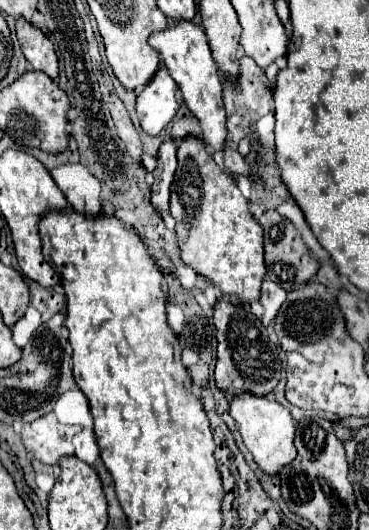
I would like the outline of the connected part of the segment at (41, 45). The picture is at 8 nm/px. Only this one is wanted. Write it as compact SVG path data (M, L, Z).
M17 19L17 39L21 43L25 59L35 71L47 73L51 79L59 77L59 59L53 43L25 19Z

